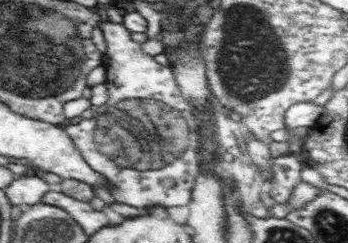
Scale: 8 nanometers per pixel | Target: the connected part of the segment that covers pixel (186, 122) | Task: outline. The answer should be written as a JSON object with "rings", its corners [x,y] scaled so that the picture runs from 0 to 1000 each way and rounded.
{"rings":[[[319,82],[287,86],[284,111],[293,123],[293,144],[307,177],[307,235],[313,247],[302,272],[305,288],[305,350],[313,383],[313,403],[307,420],[290,440],[264,440],[259,457],[250,457],[241,473],[230,477],[230,506],[190,506],[184,527],[190,547],[207,568],[210,605],[227,613],[236,646],[250,663],[250,675],[261,683],[264,695],[276,700],[276,712],[296,716],[296,728],[319,741],[330,778],[319,794],[330,807],[336,835],[351,835],[359,844],[379,844],[397,856],[425,856],[425,852],[523,852],[529,844],[543,844],[543,827],[552,807],[555,778],[555,737],[566,716],[566,671],[563,671],[563,617],[557,613],[557,535],[552,531],[552,510],[546,506],[546,457],[543,432],[529,412],[529,395],[517,383],[517,362],[506,350],[506,321],[494,313],[494,288],[483,284],[451,235],[428,230],[420,222],[402,181],[379,169],[374,156],[376,128],[362,119],[356,99],[330,95]]]}

